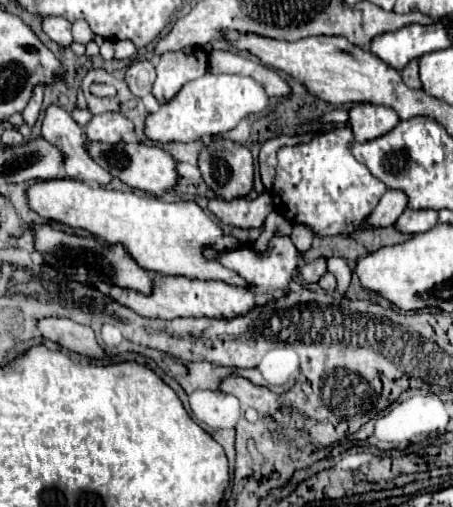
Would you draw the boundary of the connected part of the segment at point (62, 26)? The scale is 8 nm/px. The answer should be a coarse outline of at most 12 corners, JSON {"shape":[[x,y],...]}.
{"shape":[[43,17],[41,27],[57,45],[73,43],[71,23]]}

